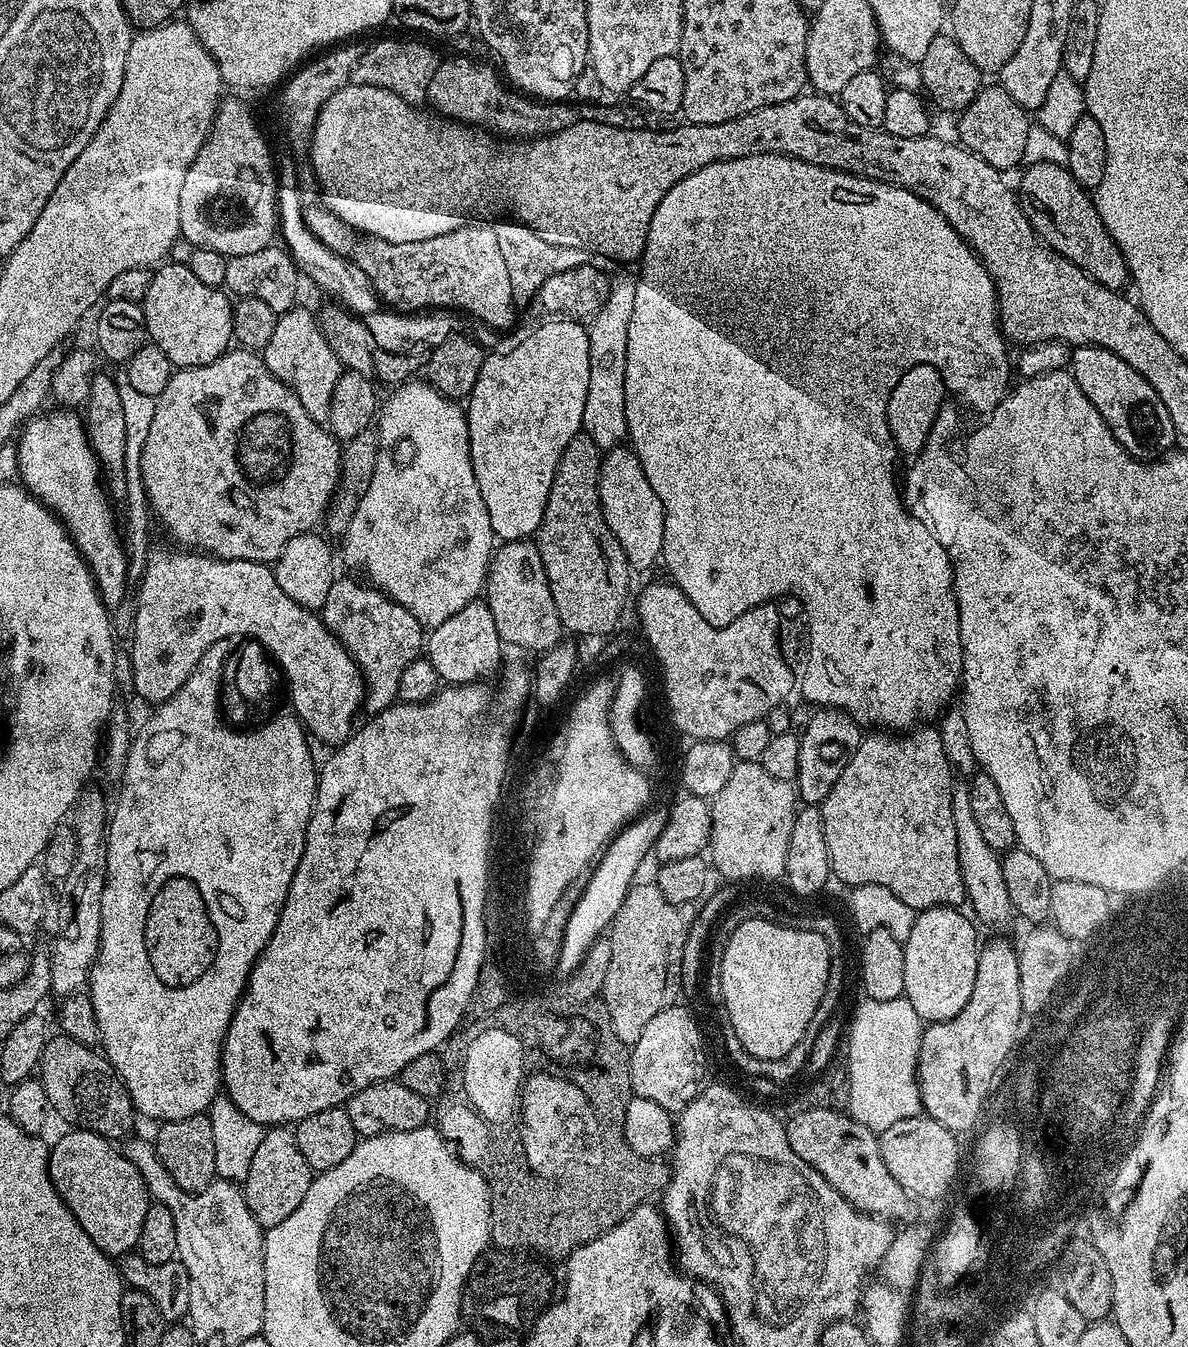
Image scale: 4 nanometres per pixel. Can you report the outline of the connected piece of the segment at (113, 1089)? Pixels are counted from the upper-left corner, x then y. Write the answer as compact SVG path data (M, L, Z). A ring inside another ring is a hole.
M56 1034L49 1039L40 1059L38 1079L44 1085L49 1109L53 1113L60 1112L68 1126L96 1132L110 1141L120 1142L131 1133L128 1131L132 1123L138 1120L130 1094L107 1056L74 1038Z

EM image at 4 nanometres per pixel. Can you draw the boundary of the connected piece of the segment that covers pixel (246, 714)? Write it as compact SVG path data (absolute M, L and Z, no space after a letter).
M241 639L226 658L220 679L220 710L229 725L240 730L259 728L277 715L282 696L282 673L256 640Z

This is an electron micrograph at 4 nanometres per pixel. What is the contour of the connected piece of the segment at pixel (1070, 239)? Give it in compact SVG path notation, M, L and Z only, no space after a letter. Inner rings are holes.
M1040 160L1024 172L1022 204L1028 213L1030 226L1040 241L1049 244L1062 258L1074 262L1107 288L1124 290L1129 287L1130 275L1124 256L1110 238L1102 218L1098 218L1095 199L1089 189L1083 188L1068 172L1063 163Z

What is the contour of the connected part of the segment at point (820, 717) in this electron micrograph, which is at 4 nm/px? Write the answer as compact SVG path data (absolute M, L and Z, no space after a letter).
M820 708L814 712L810 726L799 738L798 774L794 783L799 799L805 805L818 806L826 798L826 794L834 790L834 782L838 782L842 770L846 770L846 762L850 762L854 750L858 750L862 728L849 713L842 712L839 708Z

